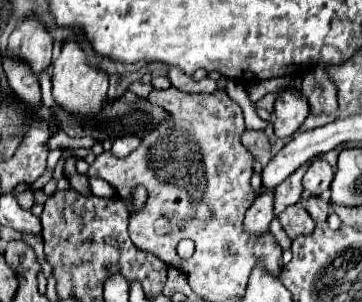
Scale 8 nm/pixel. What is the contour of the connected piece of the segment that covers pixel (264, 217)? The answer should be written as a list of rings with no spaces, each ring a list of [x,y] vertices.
[[[273,191],[261,193],[245,215],[245,231],[251,235],[265,233],[269,231],[269,223],[273,217]]]

